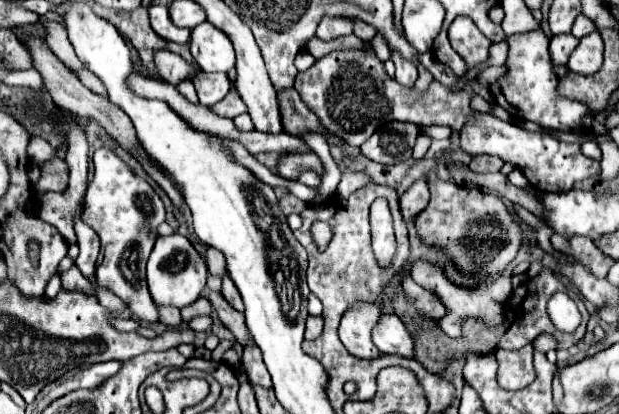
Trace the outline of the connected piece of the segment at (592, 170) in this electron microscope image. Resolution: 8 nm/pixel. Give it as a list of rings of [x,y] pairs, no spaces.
[[[473,111],[473,117],[467,121],[465,129],[461,131],[461,149],[469,155],[487,153],[487,155],[495,155],[495,157],[501,157],[503,161],[513,163],[539,193],[569,191],[575,183],[583,179],[589,179],[589,177],[597,179],[601,171],[601,165],[585,157],[577,143],[565,143],[557,139],[557,135],[553,133],[527,131],[519,125],[513,125],[493,115],[485,115],[477,111]]]

